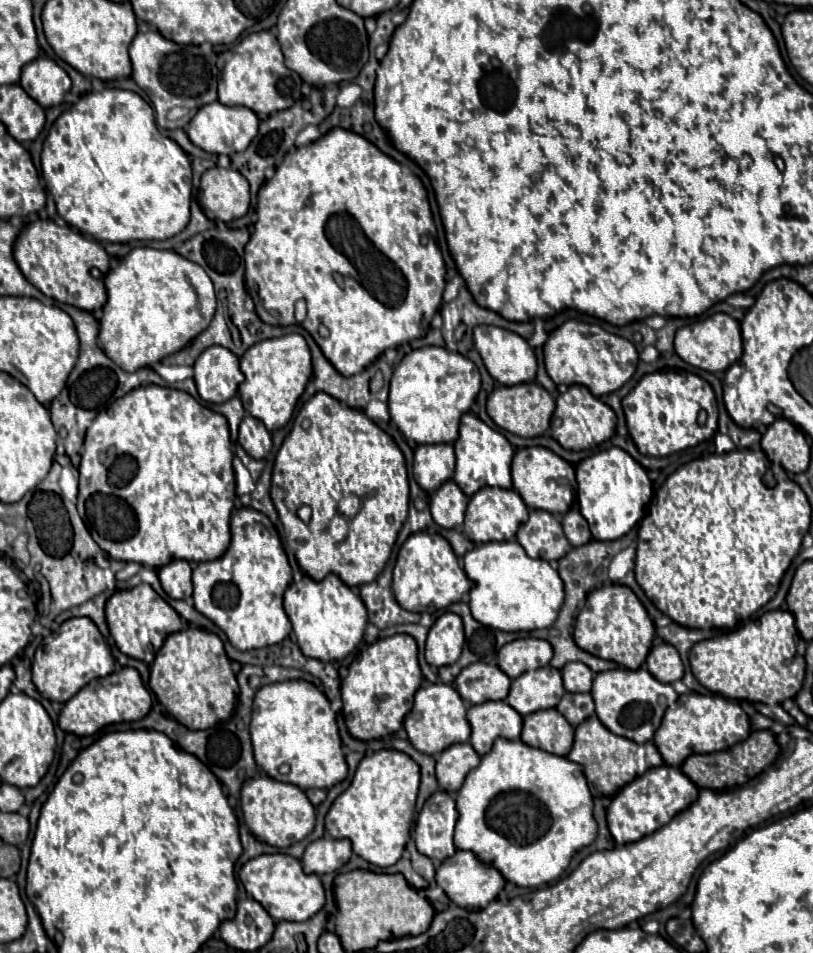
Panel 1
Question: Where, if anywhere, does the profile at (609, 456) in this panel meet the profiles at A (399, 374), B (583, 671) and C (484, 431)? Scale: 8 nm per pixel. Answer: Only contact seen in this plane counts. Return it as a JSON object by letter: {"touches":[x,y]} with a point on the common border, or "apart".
{"A":"apart","B":"apart","C":"apart"}

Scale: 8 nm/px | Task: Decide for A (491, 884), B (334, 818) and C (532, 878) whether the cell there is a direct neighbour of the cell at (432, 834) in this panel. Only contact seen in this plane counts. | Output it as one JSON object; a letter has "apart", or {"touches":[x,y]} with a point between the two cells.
{"A":{"touches":[448,857]},"B":{"touches":[413,825]},"C":{"touches":[455,822]}}

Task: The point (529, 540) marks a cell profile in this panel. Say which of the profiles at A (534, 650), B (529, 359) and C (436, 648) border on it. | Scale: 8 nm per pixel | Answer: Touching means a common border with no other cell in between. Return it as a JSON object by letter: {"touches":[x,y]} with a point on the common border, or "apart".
{"A":"apart","B":"apart","C":"apart"}

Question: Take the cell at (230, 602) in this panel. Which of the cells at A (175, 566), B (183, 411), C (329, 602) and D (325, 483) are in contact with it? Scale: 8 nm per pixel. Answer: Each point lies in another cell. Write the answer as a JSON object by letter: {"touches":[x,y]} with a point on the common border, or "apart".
{"A":{"touches":[191,581]},"B":{"touches":[227,546]},"C":{"touches":[285,610]},"D":{"touches":[283,542]}}

